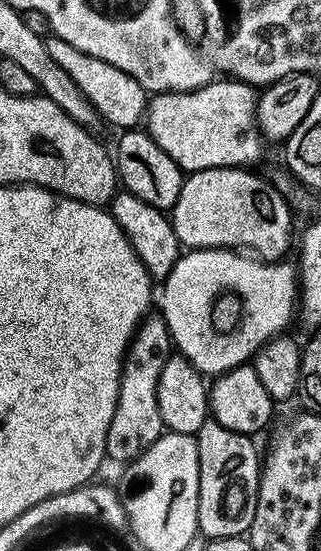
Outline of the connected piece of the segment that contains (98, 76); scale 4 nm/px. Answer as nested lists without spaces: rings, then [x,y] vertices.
[[[54,36],[46,39],[46,45],[49,56],[73,78],[83,95],[107,122],[110,121],[119,126],[118,128],[133,128],[144,119],[149,101],[148,95],[143,86],[137,80],[133,80],[124,70],[114,68],[107,61],[91,57],[73,48],[73,44]]]

